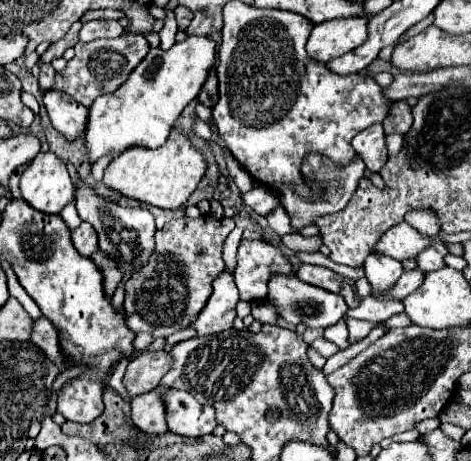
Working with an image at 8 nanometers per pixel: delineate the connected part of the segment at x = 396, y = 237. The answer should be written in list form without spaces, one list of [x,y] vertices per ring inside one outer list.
[[[401,222],[383,234],[381,242],[373,248],[373,252],[389,254],[391,258],[403,262],[415,258],[421,250],[425,250],[433,242],[439,242],[439,238],[417,234],[417,230],[413,230],[407,222]]]

